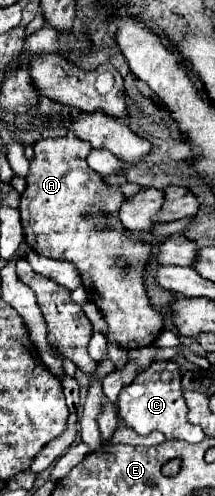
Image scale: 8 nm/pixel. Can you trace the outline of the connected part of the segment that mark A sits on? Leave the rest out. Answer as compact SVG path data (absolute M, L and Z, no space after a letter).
M68 132L66 136L44 138L36 142L34 162L30 164L30 174L26 178L28 186L22 192L18 210L20 210L20 220L22 220L28 246L38 254L70 260L76 264L90 300L100 308L108 324L108 340L114 346L128 352L134 348L144 348L154 344L164 326L164 314L156 306L152 306L144 284L144 272L150 260L152 244L138 240L126 228L122 228L122 222L118 220L118 206L122 206L126 198L116 184L108 184L104 176L88 168L86 156L90 152L92 152L92 144L86 140L80 140L72 132Z

